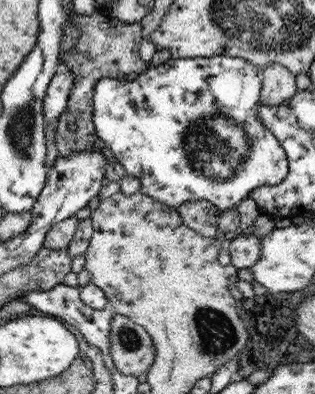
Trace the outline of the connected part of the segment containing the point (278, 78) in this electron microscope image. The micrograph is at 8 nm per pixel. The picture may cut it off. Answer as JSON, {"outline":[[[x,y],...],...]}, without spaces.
{"outline":[[[279,63],[267,65],[266,69],[259,70],[259,75],[262,82],[260,105],[283,105],[295,95],[295,91],[298,91],[296,77]]]}

